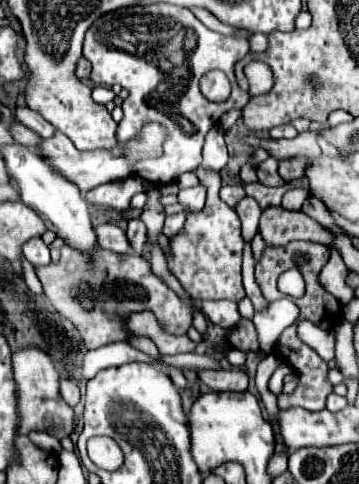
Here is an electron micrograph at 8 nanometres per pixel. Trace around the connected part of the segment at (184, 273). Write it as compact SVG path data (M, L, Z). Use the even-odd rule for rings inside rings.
M200 166L196 175L202 185L206 187L206 205L200 213L190 213L186 217L186 225L180 235L176 235L176 241L170 241L172 245L172 259L168 259L170 271L178 277L182 287L192 295L192 299L200 301L218 301L218 299L232 299L240 301L244 297L242 287L242 235L240 235L240 219L238 213L228 207L220 197L221 176L220 173L204 169Z

